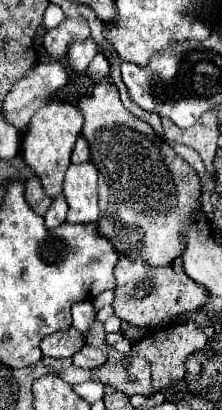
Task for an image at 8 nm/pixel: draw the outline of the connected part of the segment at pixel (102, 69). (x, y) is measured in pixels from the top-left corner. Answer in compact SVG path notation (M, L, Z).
M98 53L98 55L92 59L92 63L88 65L88 71L90 71L90 75L92 75L94 79L106 79L108 73L110 73L110 63L108 63L108 59L106 59L102 53Z

